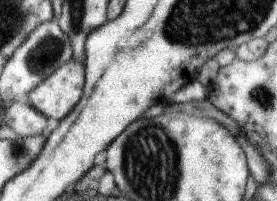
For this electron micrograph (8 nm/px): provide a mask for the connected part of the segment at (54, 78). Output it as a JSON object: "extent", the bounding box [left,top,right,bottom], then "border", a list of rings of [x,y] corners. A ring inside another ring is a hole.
{"extent":[26,58,85,121],"border":[[[73,58],[37,86],[26,99],[48,118],[61,121],[81,102],[85,82],[85,65]]]}

